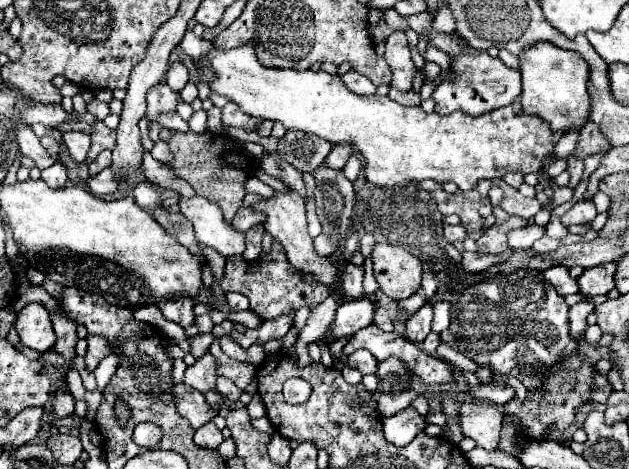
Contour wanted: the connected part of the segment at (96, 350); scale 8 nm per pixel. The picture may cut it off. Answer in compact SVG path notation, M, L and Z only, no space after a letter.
M88 335L88 353L86 353L86 367L88 367L88 371L94 371L96 365L106 355L110 355L110 351L108 351L108 347L104 347L104 339L96 339L96 337Z

